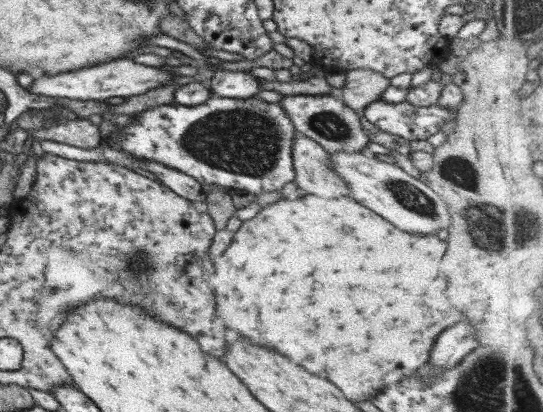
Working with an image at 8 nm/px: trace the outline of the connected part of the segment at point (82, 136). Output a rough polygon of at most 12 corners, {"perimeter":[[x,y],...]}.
{"perimeter":[[86,119],[29,130],[33,142],[100,145],[100,129]]}

